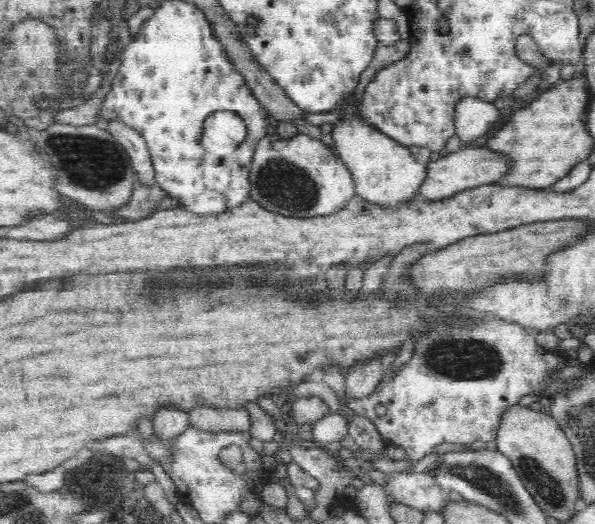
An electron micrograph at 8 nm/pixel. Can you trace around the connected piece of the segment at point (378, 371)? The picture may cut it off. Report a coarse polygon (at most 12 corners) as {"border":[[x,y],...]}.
{"border":[[379,362],[355,368],[346,380],[346,399],[365,400],[383,383]]}

